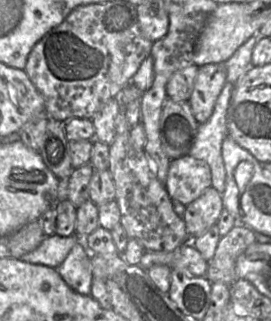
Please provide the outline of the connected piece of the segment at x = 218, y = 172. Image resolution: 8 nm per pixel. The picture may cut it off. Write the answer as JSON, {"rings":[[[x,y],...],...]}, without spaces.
{"rings":[[[226,83],[222,88],[211,117],[199,124],[195,140],[188,152],[204,160],[210,167],[211,186],[220,194],[225,190],[226,172],[222,158],[222,143],[227,135],[226,115],[234,85]]]}

